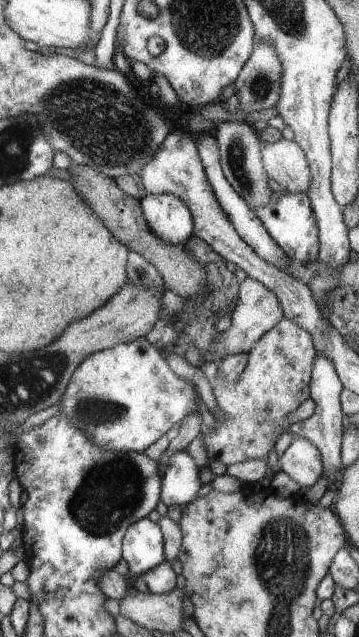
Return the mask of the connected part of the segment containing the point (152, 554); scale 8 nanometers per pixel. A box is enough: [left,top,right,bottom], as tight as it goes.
[122,516,166,576]

